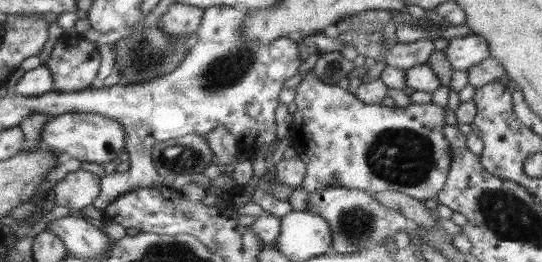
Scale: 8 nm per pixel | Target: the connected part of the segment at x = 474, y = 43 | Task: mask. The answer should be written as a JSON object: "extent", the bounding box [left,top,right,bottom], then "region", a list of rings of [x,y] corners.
{"extent":[443,34,490,71],"region":[[[476,34],[452,38],[443,54],[452,71],[468,71],[472,66],[490,57],[488,44]]]}

